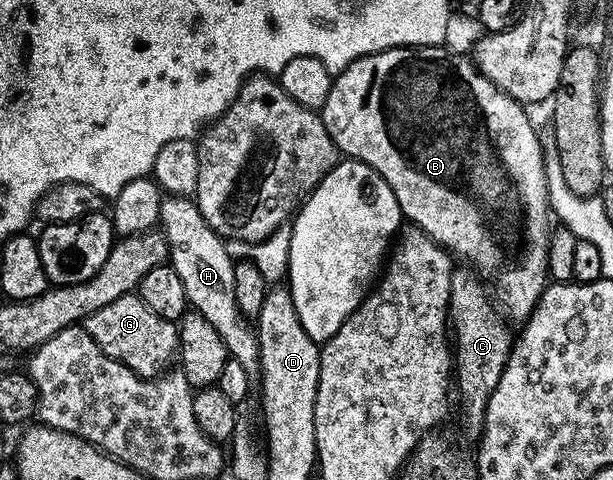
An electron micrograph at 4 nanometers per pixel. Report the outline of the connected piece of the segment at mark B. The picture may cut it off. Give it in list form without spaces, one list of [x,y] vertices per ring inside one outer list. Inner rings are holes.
[[[439,45],[387,49],[354,59],[354,63],[350,63],[341,73],[335,74],[330,87],[330,95],[326,95],[324,108],[319,110],[326,131],[330,131],[330,139],[334,139],[341,154],[347,155],[353,161],[366,163],[375,173],[382,175],[390,191],[394,191],[394,199],[398,199],[401,214],[407,220],[409,217],[412,220],[409,222],[415,228],[426,231],[426,235],[430,235],[443,249],[447,249],[453,258],[460,260],[461,257],[464,261],[473,261],[477,269],[475,272],[481,278],[489,277],[490,280],[496,281],[494,297],[498,302],[499,312],[509,322],[517,321],[517,323],[528,320],[538,299],[550,284],[548,276],[550,210],[548,208],[548,184],[544,170],[544,147],[541,134],[536,134],[528,113],[529,110],[519,101],[510,99],[510,95],[506,95],[497,85],[490,83],[490,79],[486,79],[486,75],[482,75],[469,58],[467,61],[462,54],[451,53],[448,47]]]

